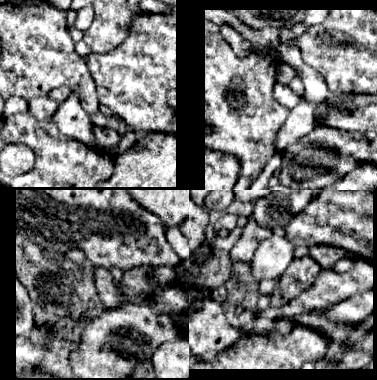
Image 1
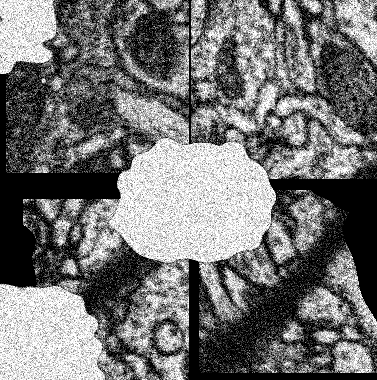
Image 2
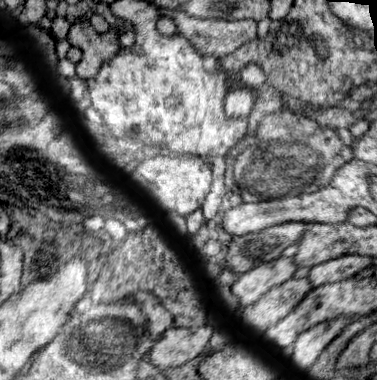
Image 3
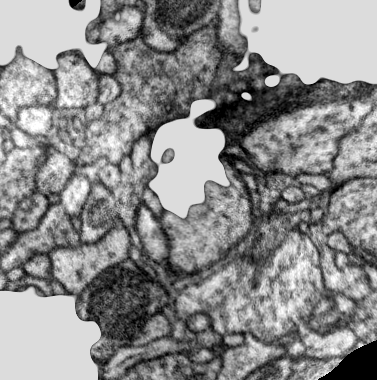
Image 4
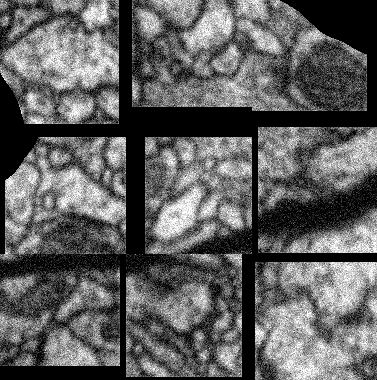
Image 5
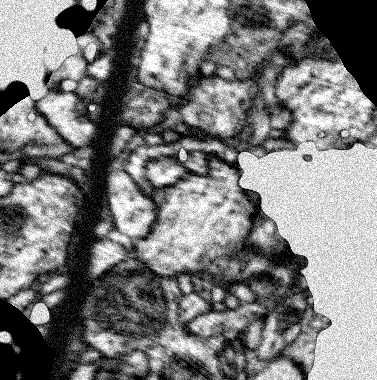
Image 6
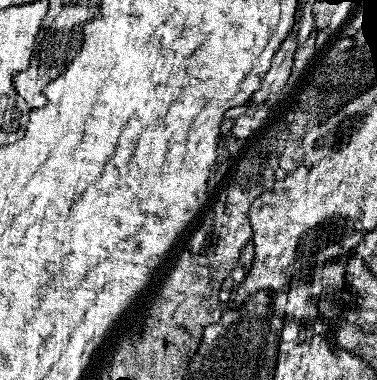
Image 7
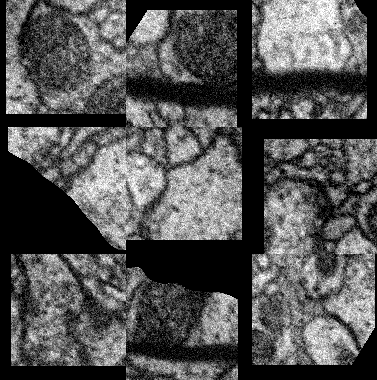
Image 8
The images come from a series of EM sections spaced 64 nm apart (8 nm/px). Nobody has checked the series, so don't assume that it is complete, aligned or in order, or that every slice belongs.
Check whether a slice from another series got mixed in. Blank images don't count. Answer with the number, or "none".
7

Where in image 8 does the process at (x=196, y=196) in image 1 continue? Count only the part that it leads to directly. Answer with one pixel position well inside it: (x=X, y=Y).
(x=180, y=146)

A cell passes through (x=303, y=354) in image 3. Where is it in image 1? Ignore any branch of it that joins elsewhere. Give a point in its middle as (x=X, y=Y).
(x=363, y=305)

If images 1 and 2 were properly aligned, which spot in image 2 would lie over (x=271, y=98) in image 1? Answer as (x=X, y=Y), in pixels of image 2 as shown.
(x=300, y=142)

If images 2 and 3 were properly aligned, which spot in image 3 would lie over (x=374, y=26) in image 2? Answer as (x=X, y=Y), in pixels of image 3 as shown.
(x=350, y=199)

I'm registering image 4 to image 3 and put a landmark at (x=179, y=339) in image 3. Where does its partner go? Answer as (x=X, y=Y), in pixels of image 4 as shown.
(x=127, y=31)

